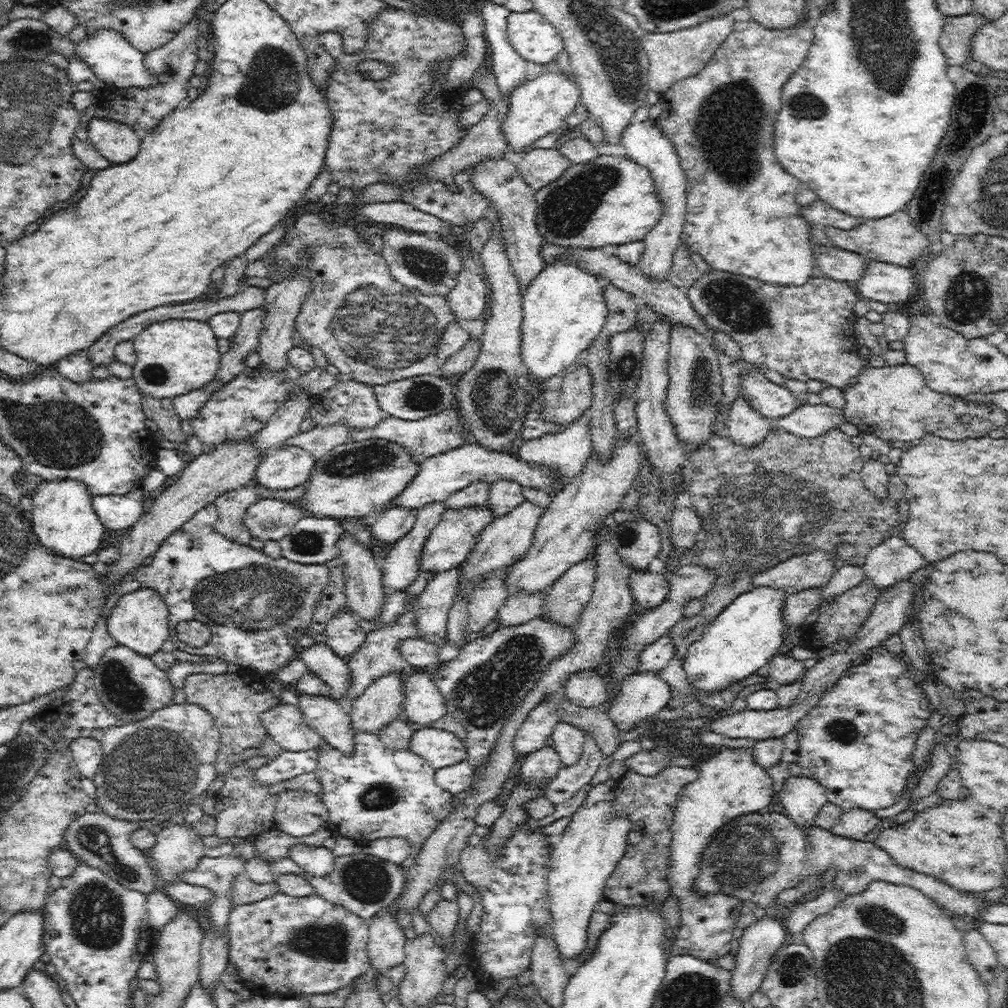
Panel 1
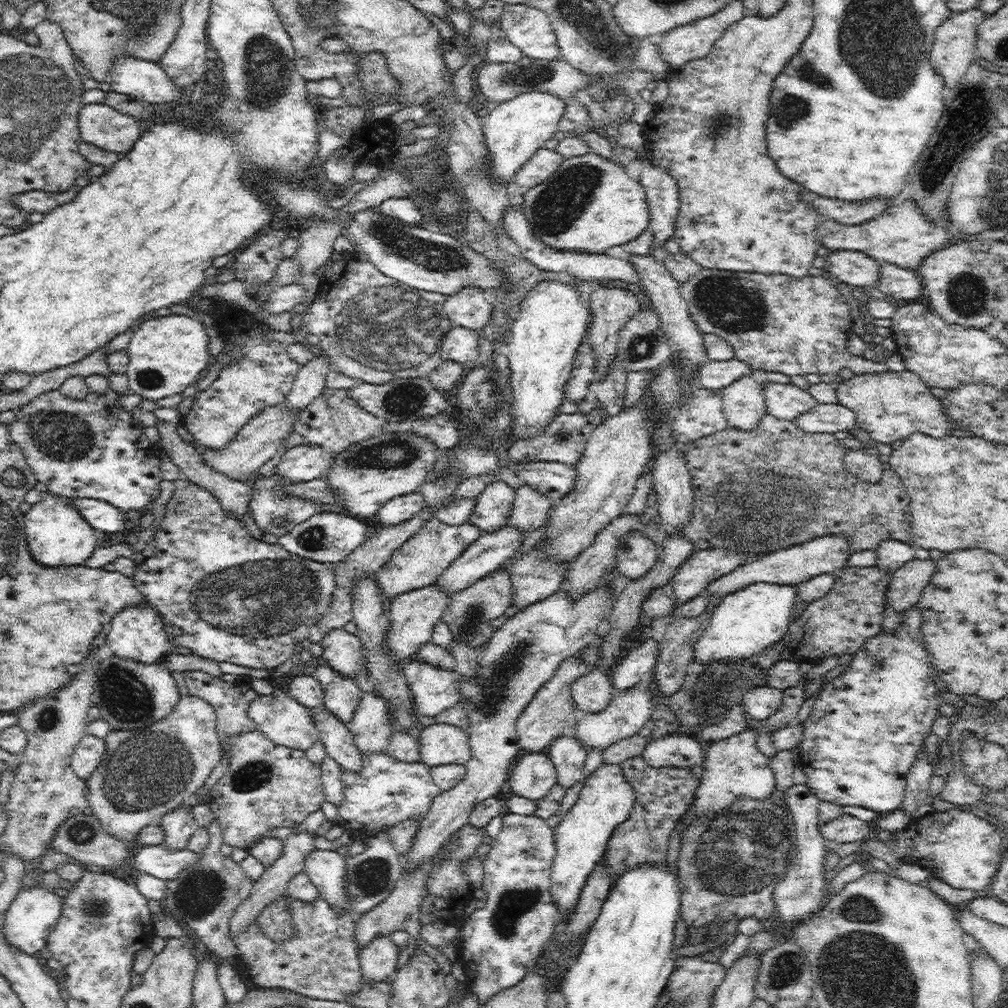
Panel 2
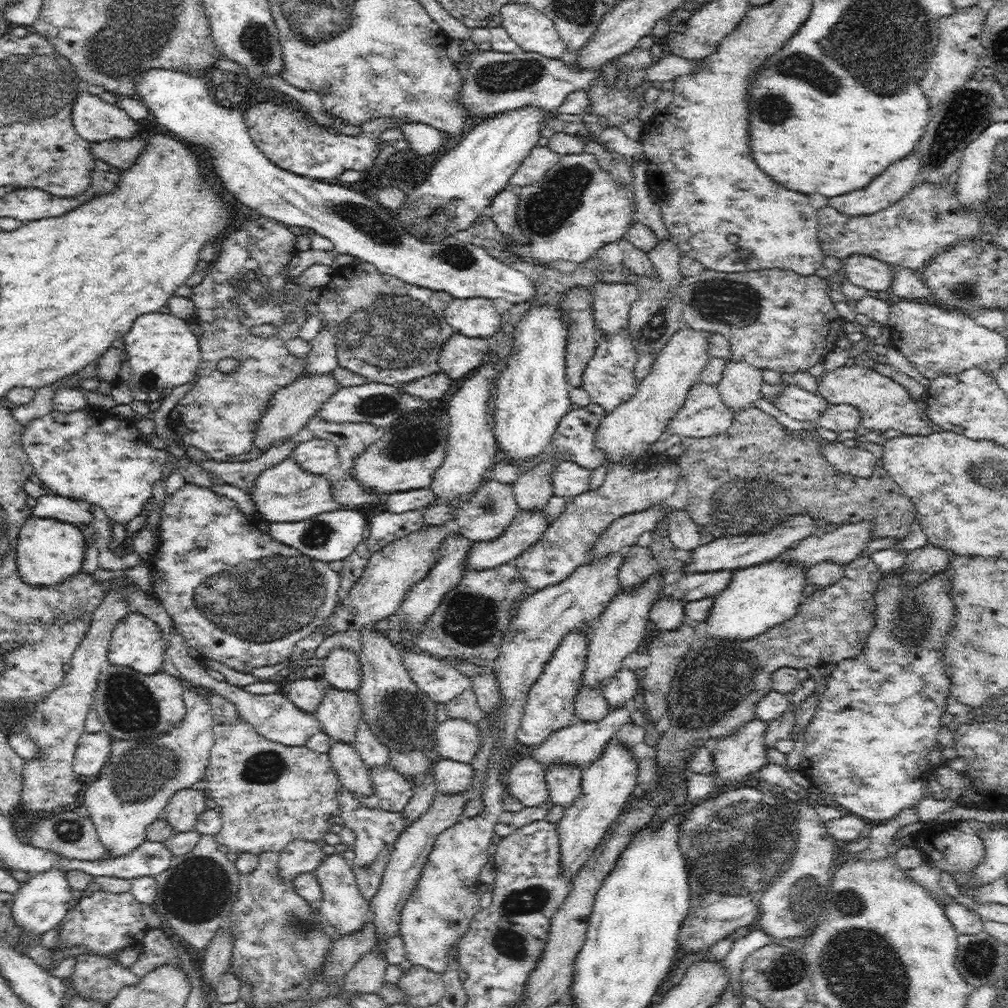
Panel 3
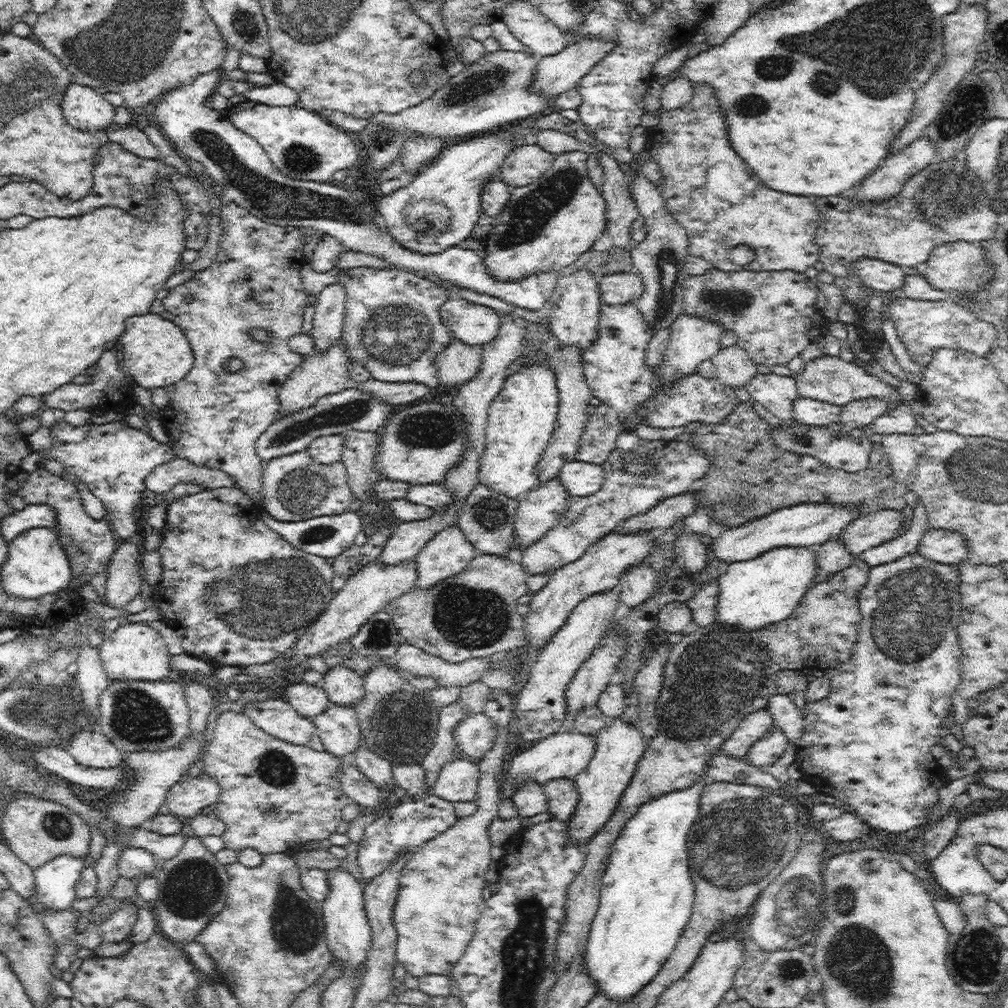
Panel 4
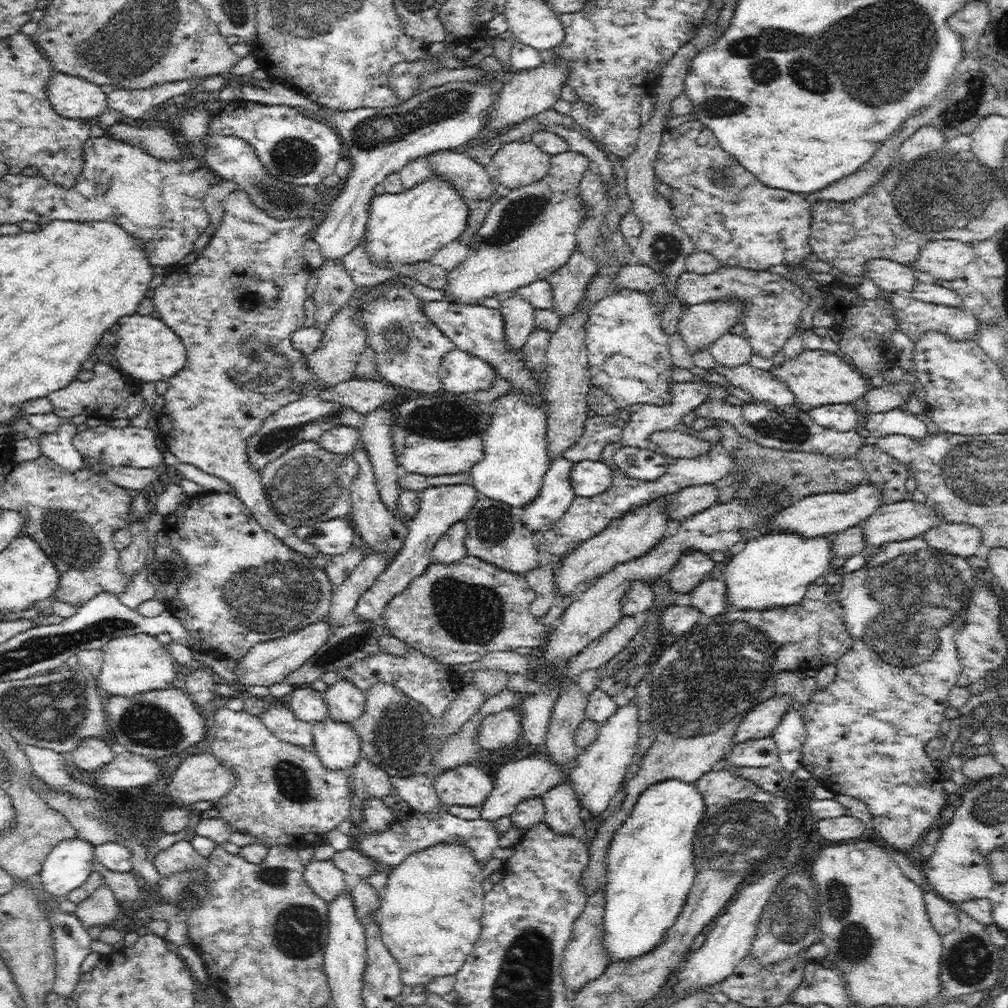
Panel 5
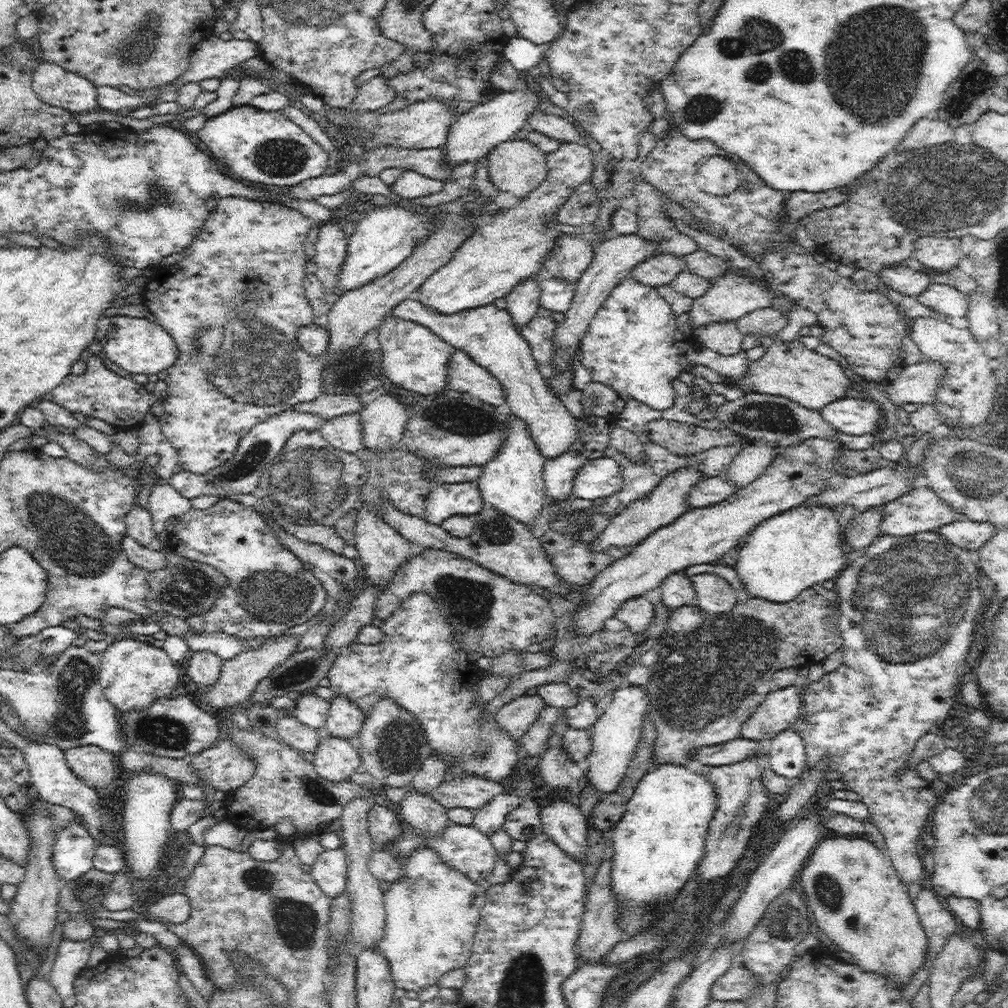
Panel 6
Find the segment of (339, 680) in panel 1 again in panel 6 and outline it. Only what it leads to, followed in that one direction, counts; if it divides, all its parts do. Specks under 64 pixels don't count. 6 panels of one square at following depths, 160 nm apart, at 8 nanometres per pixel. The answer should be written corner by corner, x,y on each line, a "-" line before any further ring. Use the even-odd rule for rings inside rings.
333,736
321,738
313,764
322,779
335,784
350,780
352,774
362,767
359,748
354,748
345,738

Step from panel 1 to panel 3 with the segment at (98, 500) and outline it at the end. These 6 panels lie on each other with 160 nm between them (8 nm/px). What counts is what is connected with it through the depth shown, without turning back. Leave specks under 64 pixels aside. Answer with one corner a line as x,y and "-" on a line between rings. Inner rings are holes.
54,493
40,495
37,504
32,508
32,516
60,520
77,527
90,525
93,520
88,503

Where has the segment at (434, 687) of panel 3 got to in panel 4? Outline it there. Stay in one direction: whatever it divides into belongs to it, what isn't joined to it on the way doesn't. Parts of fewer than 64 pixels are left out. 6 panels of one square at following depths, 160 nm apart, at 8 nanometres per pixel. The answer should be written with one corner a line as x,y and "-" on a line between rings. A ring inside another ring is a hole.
403,642
396,648
392,662
412,676
436,678
437,686
464,686
479,680
490,669
492,659
488,656
474,656
457,663
450,663
442,657
428,654
421,648

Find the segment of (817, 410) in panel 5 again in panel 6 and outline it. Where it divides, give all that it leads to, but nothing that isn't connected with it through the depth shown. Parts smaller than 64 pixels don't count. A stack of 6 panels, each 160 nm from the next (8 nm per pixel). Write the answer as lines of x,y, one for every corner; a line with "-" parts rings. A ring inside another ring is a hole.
846,397
830,402
820,410
824,420
846,434
860,436
883,426
885,414
878,402

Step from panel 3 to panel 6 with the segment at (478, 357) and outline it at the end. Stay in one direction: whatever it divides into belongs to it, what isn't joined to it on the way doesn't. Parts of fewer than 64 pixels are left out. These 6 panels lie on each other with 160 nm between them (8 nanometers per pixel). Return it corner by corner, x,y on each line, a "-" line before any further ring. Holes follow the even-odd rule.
460,349
450,355
447,389
468,393
492,406
505,403
502,384
483,366
474,362
467,352

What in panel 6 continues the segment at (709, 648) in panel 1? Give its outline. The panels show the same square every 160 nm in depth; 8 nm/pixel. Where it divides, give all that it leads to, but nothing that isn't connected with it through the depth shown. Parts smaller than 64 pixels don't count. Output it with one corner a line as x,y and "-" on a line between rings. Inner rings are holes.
812,502
784,510
754,528
738,547
734,568
743,584
740,595
788,602
802,590
840,576
849,560
842,551
846,542
836,511
838,513
836,508

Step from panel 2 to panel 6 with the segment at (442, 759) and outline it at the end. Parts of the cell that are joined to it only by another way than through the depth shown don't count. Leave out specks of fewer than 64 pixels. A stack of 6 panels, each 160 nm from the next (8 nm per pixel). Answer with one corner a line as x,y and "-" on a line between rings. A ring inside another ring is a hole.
533,691
526,692
510,702
506,702
497,712
496,725
510,737
521,740
524,734
538,720
545,702

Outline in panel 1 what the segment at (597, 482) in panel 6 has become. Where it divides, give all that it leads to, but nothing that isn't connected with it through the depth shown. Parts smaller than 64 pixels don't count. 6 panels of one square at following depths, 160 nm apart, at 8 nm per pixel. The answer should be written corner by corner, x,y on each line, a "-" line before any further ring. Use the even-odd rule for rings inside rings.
466,444
454,450
436,454
420,463
415,477
410,484
391,502
390,507
414,508
420,510
432,502
445,502
453,492
462,490
474,481
493,483
495,480
514,480
523,487
540,489
554,495
557,489
557,474
547,466
537,466
522,460
511,452
494,452
486,450
479,444

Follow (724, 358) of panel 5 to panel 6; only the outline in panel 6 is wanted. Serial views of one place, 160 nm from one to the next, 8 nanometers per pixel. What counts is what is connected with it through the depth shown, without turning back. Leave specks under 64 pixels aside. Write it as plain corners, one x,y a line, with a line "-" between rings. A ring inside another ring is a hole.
723,321
692,329
691,334
698,343
718,354
730,356
742,350
742,340
745,335
736,329
735,322

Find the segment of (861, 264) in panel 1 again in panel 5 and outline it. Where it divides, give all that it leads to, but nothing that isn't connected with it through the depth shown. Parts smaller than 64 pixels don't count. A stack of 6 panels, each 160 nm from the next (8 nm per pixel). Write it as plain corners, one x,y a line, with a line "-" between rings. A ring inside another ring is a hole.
883,258
868,262
866,276
872,279
881,290
892,293
898,290
911,292
917,282
914,278
913,265
902,265

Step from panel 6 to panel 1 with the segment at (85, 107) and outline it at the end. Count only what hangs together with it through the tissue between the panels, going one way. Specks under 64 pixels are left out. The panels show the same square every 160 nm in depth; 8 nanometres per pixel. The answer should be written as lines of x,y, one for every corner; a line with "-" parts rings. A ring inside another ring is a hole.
92,116
86,127
92,144
112,165
130,162
140,150
141,139
136,130
127,124

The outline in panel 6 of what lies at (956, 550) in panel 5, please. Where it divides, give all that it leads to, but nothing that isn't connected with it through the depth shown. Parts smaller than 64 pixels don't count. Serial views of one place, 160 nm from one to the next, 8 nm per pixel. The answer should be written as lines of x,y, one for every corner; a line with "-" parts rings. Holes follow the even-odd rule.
964,517
941,526
936,531
946,543
966,548
968,551
978,551
989,542
996,530
998,528
991,522
976,522

